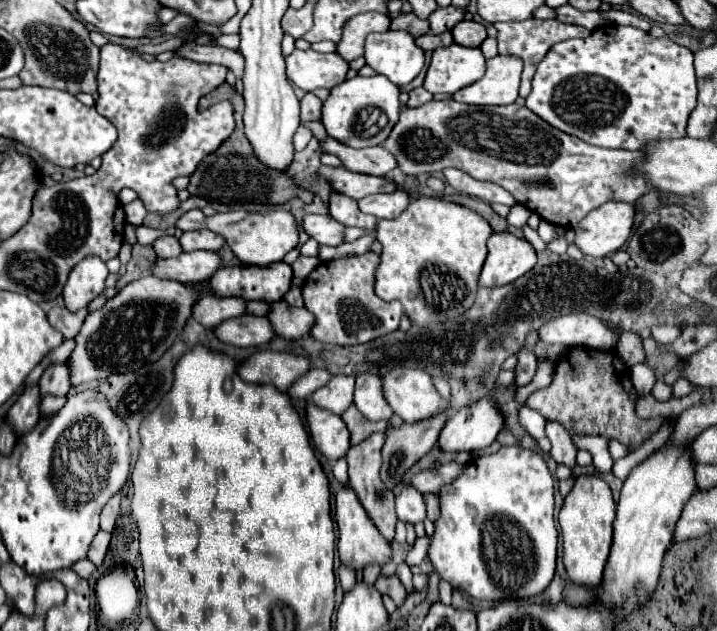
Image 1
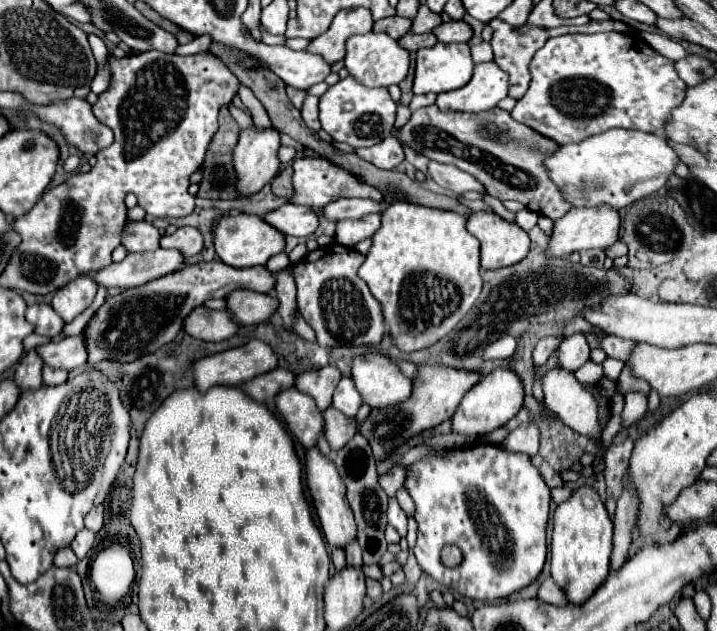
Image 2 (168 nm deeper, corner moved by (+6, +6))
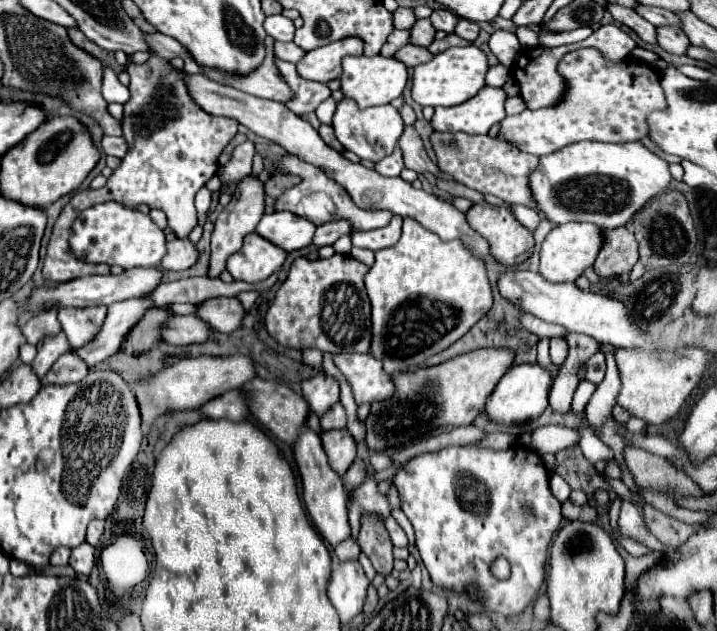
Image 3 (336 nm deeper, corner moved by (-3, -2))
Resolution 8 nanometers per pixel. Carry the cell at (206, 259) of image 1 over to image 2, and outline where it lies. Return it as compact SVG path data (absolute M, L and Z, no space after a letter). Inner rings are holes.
M157 249L149 253L129 253L121 263L111 263L95 273L95 283L103 289L129 289L145 285L161 275L183 267L183 257L175 249Z

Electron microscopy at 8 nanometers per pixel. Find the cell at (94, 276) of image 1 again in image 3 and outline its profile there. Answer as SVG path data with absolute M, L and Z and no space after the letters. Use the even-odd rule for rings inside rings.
M62 307L58 311L58 321L72 347L86 345L94 337L94 331L102 327L104 317L106 307Z

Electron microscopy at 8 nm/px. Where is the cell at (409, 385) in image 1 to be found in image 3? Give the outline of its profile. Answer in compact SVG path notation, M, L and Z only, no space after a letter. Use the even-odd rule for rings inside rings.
M334 355L334 363L350 381L358 405L394 397L396 385L380 359L372 355Z

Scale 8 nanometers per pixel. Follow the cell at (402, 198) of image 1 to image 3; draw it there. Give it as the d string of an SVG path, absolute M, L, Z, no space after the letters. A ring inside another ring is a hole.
M338 219L338 221L330 221L330 223L324 223L316 229L316 235L314 235L314 245L318 247L324 247L324 245L334 245L334 241L342 235L348 235L352 231L352 225L346 221L346 219Z

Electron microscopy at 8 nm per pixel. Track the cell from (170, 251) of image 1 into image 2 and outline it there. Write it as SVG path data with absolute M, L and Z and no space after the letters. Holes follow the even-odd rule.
M127 221L121 229L121 245L127 253L137 251L157 251L159 249L159 231L151 221Z

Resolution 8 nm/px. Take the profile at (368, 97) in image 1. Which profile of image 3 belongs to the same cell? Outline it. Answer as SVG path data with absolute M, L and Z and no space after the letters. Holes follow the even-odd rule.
M342 99L336 107L332 127L336 131L338 141L344 145L344 149L356 153L360 159L370 159L376 163L394 151L394 147L398 145L398 139L404 131L404 121L400 117L400 111L394 109L390 103L376 105L376 107L362 111L362 109L358 109L354 99Z

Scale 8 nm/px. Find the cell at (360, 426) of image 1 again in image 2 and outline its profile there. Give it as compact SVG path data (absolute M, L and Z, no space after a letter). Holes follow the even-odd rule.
M333 407L323 411L323 415L325 415L325 439L331 451L339 451L355 435L355 421L349 423L349 419L339 411L335 411Z

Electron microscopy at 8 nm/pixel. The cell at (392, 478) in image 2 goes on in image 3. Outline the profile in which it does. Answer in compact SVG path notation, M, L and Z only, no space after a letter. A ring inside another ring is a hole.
M370 477L360 489L358 495L348 505L350 509L350 525L352 525L352 537L357 540L360 531L360 517L362 511L378 511L380 515L390 515L390 503L384 493L378 493L378 483Z

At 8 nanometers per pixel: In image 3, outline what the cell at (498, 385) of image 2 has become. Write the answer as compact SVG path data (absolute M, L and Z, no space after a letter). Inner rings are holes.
M538 363L530 365L512 365L504 377L500 379L500 383L494 387L494 391L490 393L490 397L486 399L484 405L484 413L488 417L488 421L502 425L502 427L510 427L510 425L524 425L530 423L534 419L538 419L542 415L542 411L548 407L548 391L550 391L552 379L550 373L540 367Z

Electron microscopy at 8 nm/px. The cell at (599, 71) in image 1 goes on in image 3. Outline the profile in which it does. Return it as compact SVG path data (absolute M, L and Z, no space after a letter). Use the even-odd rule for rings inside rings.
M586 47L570 51L558 63L564 79L560 103L544 109L524 109L500 123L500 135L532 155L550 155L578 141L640 141L648 135L648 115L666 109L660 73L636 59L610 61L598 49Z

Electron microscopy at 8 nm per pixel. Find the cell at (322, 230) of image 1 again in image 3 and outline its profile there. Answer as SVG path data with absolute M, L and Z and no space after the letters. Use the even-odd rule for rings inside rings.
M276 211L266 213L260 219L256 233L272 241L274 245L282 247L284 251L296 251L312 243L316 225L290 211Z

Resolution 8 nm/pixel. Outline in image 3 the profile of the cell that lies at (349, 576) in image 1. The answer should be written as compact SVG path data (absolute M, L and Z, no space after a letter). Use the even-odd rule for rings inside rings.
M346 539L342 545L336 547L336 555L338 555L340 561L358 561L360 547L354 539Z

